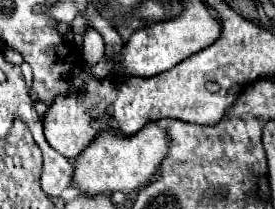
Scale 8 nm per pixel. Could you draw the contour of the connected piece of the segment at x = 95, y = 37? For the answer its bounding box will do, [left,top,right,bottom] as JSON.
[83,28,105,66]

